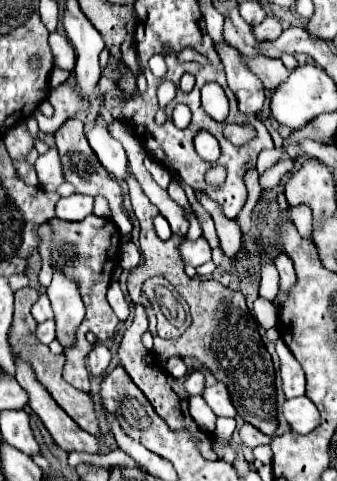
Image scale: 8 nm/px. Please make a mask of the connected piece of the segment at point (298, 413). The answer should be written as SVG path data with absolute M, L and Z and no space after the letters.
M306 396L286 400L282 406L282 416L296 434L310 434L320 424L320 414Z

